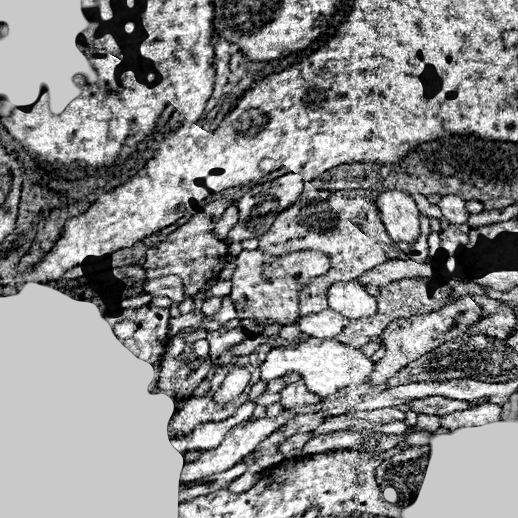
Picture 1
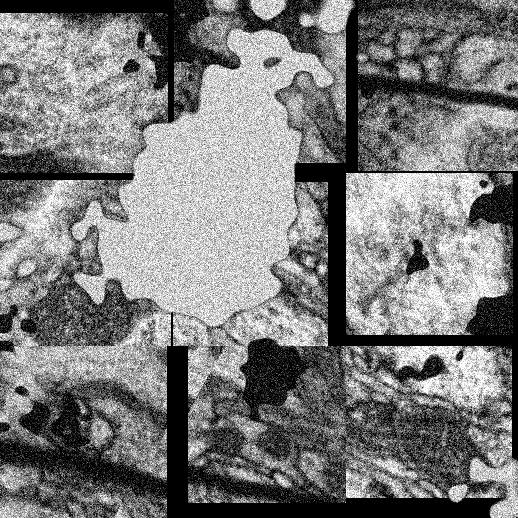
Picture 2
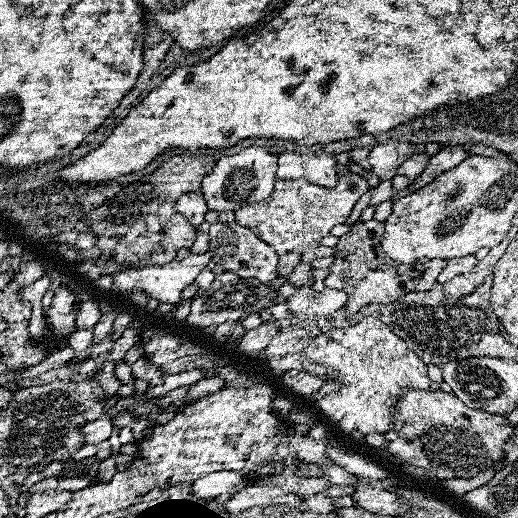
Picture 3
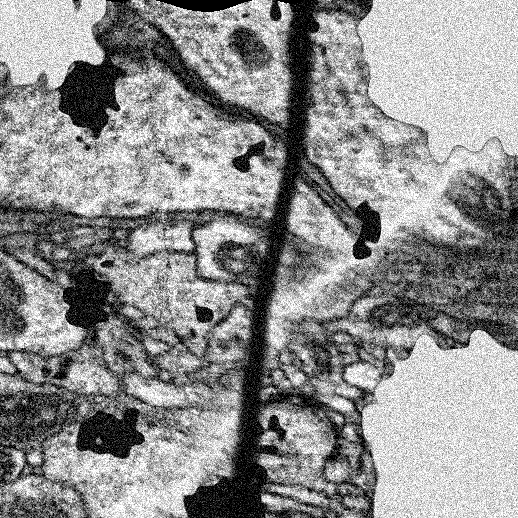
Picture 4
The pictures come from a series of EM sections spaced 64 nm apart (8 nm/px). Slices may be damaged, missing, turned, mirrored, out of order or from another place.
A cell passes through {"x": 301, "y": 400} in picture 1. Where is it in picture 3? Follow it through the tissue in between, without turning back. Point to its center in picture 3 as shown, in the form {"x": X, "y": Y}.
{"x": 252, "y": 343}

